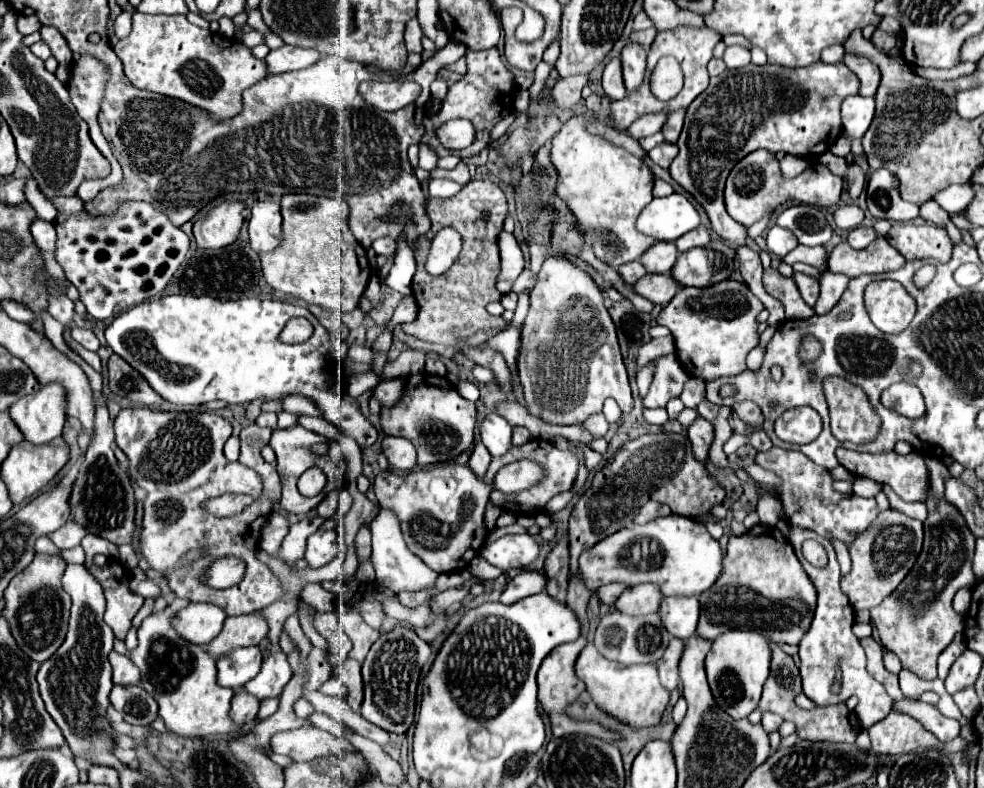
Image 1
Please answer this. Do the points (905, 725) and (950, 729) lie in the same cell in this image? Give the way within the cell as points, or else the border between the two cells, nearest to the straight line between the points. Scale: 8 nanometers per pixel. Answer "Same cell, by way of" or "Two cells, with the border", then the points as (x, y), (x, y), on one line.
Two cells, with the border (892, 709), (915, 718), (943, 743), (951, 742), (960, 736)

